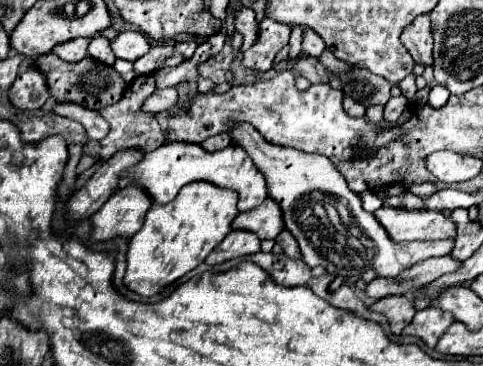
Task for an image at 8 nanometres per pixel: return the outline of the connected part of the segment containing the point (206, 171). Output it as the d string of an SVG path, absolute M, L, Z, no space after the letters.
M168 142L148 152L136 168L122 174L120 188L132 182L138 182L142 188L146 188L146 192L152 196L154 202L166 204L176 198L176 194L180 192L184 184L196 182L196 180L206 180L220 188L236 190L240 196L238 200L240 212L258 208L268 198L268 186L266 186L264 174L256 168L256 164L250 160L250 156L240 146L228 146L224 150L208 152L208 150L202 150L200 144L188 144L188 142Z

